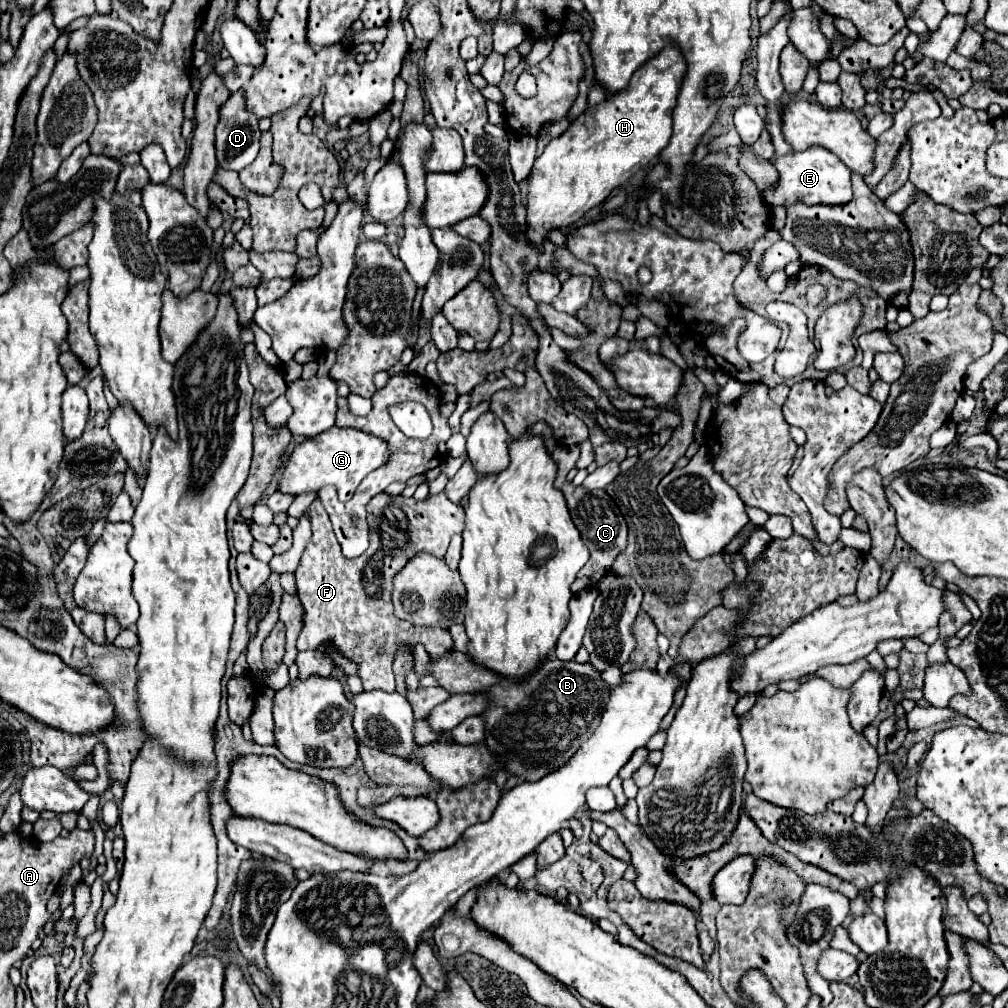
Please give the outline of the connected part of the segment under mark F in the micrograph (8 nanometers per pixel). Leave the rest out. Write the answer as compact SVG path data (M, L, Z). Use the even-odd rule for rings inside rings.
M378 493L376 497L372 497L372 501L368 503L368 515L370 515L370 547L356 559L348 559L342 555L340 543L336 541L336 535L332 531L332 523L328 513L324 511L324 507L320 505L320 501L316 499L310 507L310 517L312 517L312 539L306 545L300 565L296 569L296 583L298 583L298 597L300 603L304 607L304 619L302 619L302 631L298 635L296 647L298 651L306 651L306 649L316 649L320 643L324 641L332 641L342 655L350 657L352 661L356 661L360 665L360 679L364 689L372 691L372 689L382 689L382 691L394 691L394 673L392 673L392 663L396 657L396 651L400 647L406 647L408 651L412 651L418 643L422 643L428 651L428 655L432 659L442 657L444 653L448 653L454 647L454 639L450 635L448 629L414 629L412 625L400 621L394 615L394 607L392 607L392 585L394 585L394 577L396 573L420 551L428 551L430 555L434 555L436 559L442 559L446 553L446 547L450 543L450 537L456 533L462 533L464 529L464 509L458 503L452 503L446 493L440 495L430 495L426 501L416 501L414 497L406 499L406 497L392 497L388 493Z

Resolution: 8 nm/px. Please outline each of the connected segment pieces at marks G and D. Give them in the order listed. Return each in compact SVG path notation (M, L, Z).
M332 427L312 439L302 441L290 455L288 465L280 477L280 491L282 493L308 493L308 491L320 491L326 485L336 487L340 501L348 501L360 481L374 471L376 467L382 467L390 459L388 443L376 435L364 433L360 429L348 429L348 427Z
M240 89L220 107L220 119L216 125L216 159L218 159L220 167L240 171L256 159L258 149L260 149L258 117L246 107L244 89Z

